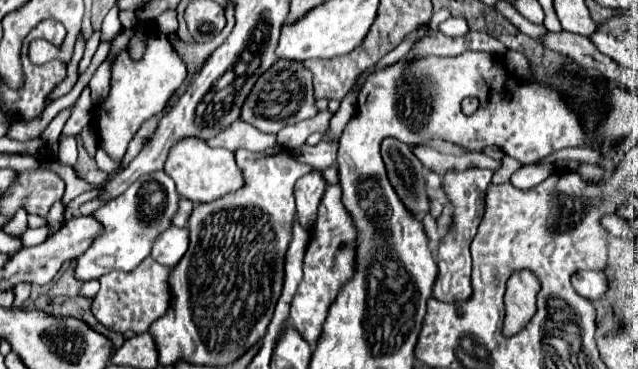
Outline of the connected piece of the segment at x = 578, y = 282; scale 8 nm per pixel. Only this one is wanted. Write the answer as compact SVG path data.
M577 272L571 282L575 290L589 300L601 300L609 288L605 272Z

